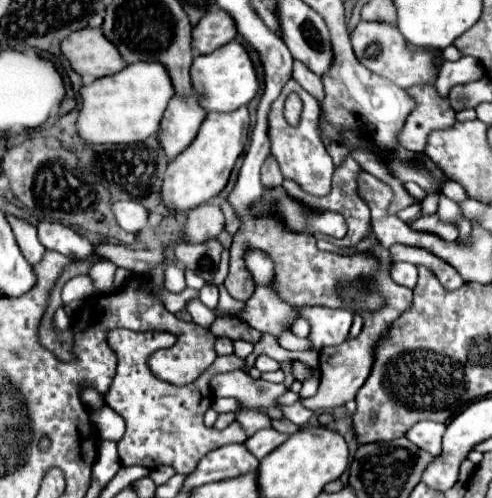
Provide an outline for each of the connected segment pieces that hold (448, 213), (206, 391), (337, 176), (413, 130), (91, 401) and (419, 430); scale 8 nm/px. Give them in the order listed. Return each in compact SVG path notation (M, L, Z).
M442 193L439 195L437 213L442 221L454 223L460 229L460 239L466 239L470 235L470 221L462 214L458 204Z
M114 329L108 333L108 343L118 355L118 367L104 401L126 421L126 433L118 441L118 455L122 465L144 465L148 469L170 465L176 469L176 473L188 475L190 469L196 467L206 453L230 443L246 441L246 433L240 423L234 421L226 429L216 431L208 429L202 419L214 399L210 379L218 373L244 369L246 361L236 357L234 353L218 356L194 383L176 387L168 381L158 379L148 367L148 357L154 351L168 349L176 341L177 338L172 333L160 331L136 333L128 329Z
M346 157L346 159L344 159L344 161L334 169L332 189L330 189L330 193L324 195L324 197L313 197L310 194L305 193L296 181L284 179L282 187L288 195L294 197L294 199L302 201L304 205L308 205L308 207L312 207L312 209L332 209L332 211L338 211L338 213L344 215L344 219L346 219L346 223L348 223L348 233L346 233L346 237L342 239L332 239L332 237L323 236L322 234L314 234L316 239L325 239L326 241L330 241L332 245L338 247L351 247L360 243L362 239L371 233L370 209L364 199L360 197L360 193L358 193L358 177L360 177L362 171L364 171L364 169L354 161L354 157Z
M422 83L408 87L406 93L414 99L414 109L406 117L398 139L404 147L414 151L424 151L428 133L434 129L446 129L454 125L456 111L450 105L450 97L442 97L434 83Z
M82 387L82 389L80 389L80 397L82 397L82 401L84 401L90 409L100 409L100 407L104 405L100 393L98 393L96 389L92 389L92 387L88 387L88 389Z
M420 421L416 423L408 433L406 437L418 445L420 449L432 453L432 455L438 455L440 453L440 443L442 443L442 435L444 435L444 429L446 425L442 423L434 423L434 421Z

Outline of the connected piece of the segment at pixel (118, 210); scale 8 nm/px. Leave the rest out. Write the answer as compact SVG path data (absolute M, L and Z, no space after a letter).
M118 201L112 205L112 211L118 225L128 233L136 233L146 227L148 211L136 201Z

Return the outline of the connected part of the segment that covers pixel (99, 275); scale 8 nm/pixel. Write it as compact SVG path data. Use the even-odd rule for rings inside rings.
M102 259L92 266L88 275L94 281L94 287L101 292L109 292L112 285L108 285L108 281L114 280L116 265L107 259Z

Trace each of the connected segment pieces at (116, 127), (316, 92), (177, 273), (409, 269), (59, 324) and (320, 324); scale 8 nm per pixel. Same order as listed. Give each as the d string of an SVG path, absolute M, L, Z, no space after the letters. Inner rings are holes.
M140 61L116 75L84 85L80 97L82 105L76 119L76 133L84 143L136 143L156 133L160 117L174 93L164 65Z
M294 61L294 71L292 71L292 77L308 91L312 93L312 97L316 99L324 99L324 89L322 89L322 83L320 83L320 77L316 73L312 73L302 61Z
M176 263L166 265L166 269L164 269L164 287L168 291L174 291L174 293L182 291L186 287L186 283L184 283L184 271L182 271L180 265L176 265Z
M394 262L390 266L390 277L395 283L412 289L418 279L417 267L408 262Z
M56 311L52 325L54 325L58 331L66 331L66 329L72 329L72 319L70 319L64 311Z
M294 307L294 311L310 323L308 341L312 349L324 349L328 345L340 345L346 341L346 335L352 325L352 313L346 309L330 307Z

